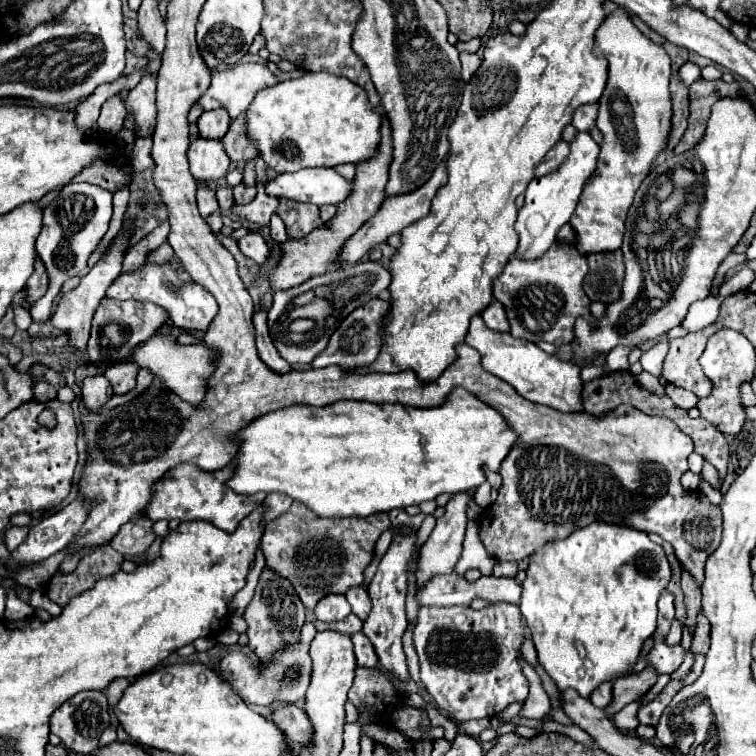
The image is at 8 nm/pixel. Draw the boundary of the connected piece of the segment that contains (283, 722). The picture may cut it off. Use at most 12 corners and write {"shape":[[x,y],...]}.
{"shape":[[296,705],[276,709],[270,717],[288,741],[312,743],[314,727]]}

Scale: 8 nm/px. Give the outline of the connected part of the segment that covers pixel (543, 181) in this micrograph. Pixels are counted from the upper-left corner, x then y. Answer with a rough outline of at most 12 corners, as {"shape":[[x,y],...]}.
{"shape":[[588,131],[568,163],[532,179],[514,257],[536,261],[570,221],[600,147]]}

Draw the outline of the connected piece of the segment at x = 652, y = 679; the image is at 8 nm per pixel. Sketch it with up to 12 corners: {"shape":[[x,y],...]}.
{"shape":[[656,669],[614,681],[612,717],[624,705],[642,697],[658,679]]}

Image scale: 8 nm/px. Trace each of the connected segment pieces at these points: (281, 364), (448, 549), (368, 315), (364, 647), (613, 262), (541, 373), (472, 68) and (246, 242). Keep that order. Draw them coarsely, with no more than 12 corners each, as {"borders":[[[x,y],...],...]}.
{"borders":[[[256,311],[256,347],[260,359],[274,371],[286,373],[290,365],[276,351],[266,311]],[[456,493],[420,549],[416,585],[452,573],[470,493]],[[388,301],[342,319],[312,367],[370,367],[382,347]],[[354,633],[358,667],[376,669],[378,659],[364,633]],[[620,249],[588,255],[584,291],[592,301],[622,295]],[[472,317],[466,343],[528,401],[582,411],[580,367]],[[460,53],[462,79],[468,83],[482,65],[476,53]],[[260,231],[246,233],[238,247],[264,265],[272,257],[270,241]]]}

